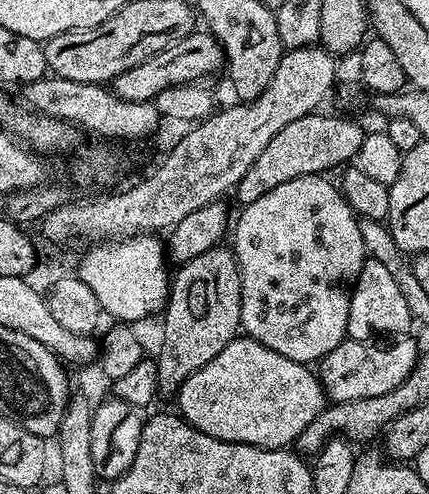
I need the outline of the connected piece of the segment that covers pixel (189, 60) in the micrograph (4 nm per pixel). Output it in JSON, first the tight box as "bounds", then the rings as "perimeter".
{"bounds":[110,31,225,102],"perimeter":[[[193,31],[181,41],[166,47],[158,55],[138,63],[138,67],[130,67],[130,71],[122,71],[110,82],[110,88],[116,96],[131,101],[155,102],[156,96],[164,89],[175,85],[190,85],[199,82],[200,77],[208,77],[211,73],[221,72],[225,64],[225,54],[219,42],[208,31]]]}

